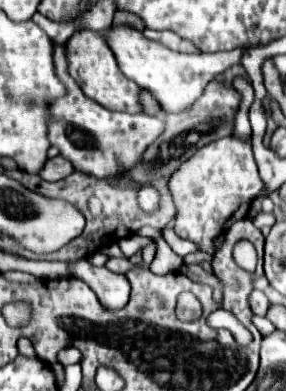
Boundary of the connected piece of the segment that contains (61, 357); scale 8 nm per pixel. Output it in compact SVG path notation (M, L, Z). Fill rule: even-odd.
M64 348L64 350L58 352L58 362L64 364L64 366L68 366L68 364L76 364L76 362L80 362L80 358L82 358L82 356L78 354L76 348Z

